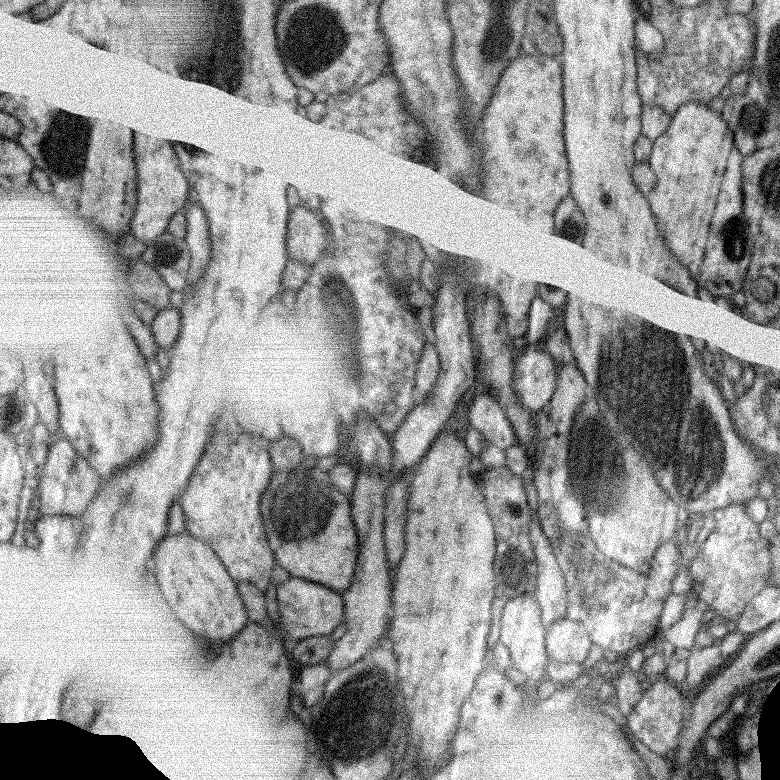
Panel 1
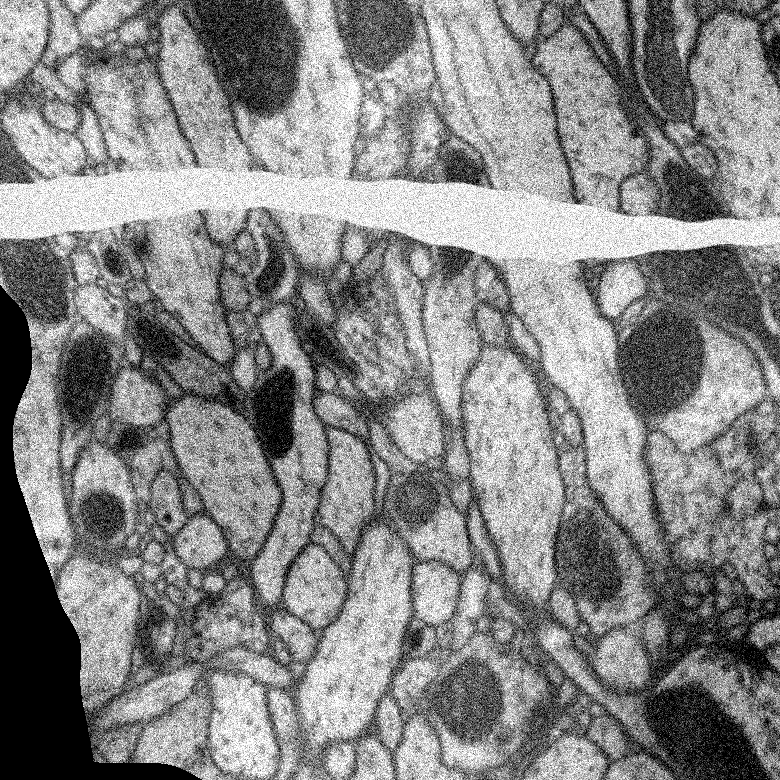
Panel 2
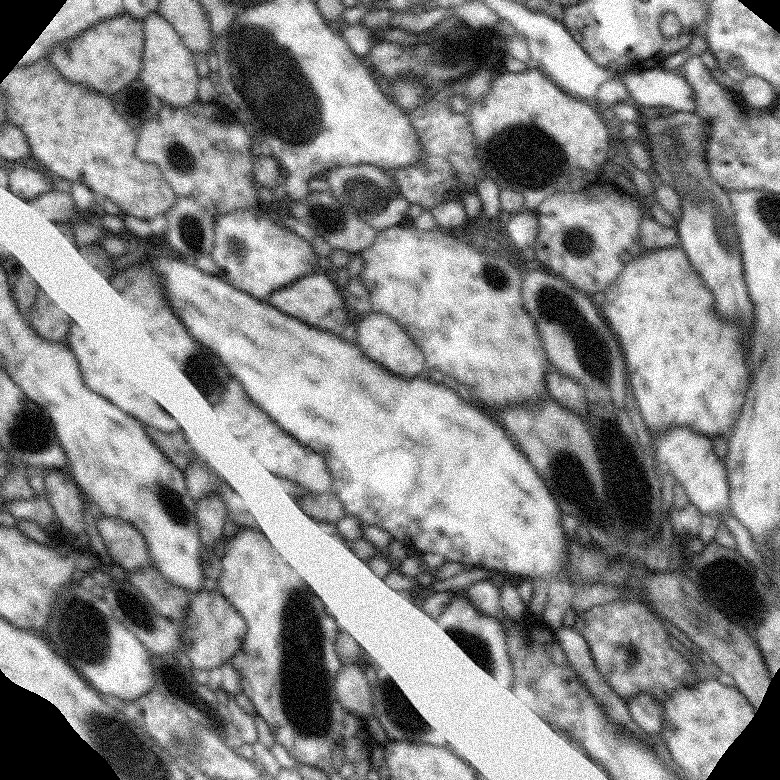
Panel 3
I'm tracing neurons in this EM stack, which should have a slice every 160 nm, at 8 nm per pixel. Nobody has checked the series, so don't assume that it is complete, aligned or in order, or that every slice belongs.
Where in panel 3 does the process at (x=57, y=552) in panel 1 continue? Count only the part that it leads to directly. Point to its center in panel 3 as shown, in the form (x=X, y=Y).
(x=126, y=546)

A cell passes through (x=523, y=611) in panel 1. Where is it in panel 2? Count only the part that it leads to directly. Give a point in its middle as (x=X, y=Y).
(x=620, y=657)

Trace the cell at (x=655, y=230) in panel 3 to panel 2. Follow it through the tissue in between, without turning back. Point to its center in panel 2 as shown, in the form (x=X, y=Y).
(x=640, y=196)

